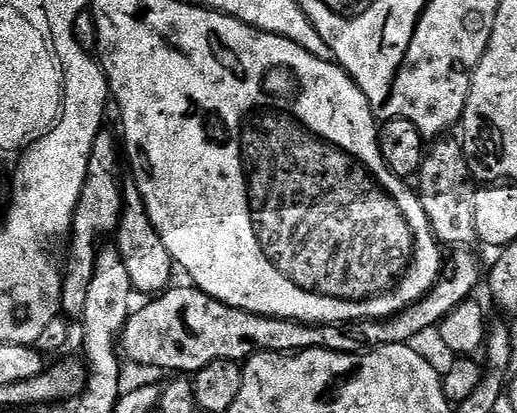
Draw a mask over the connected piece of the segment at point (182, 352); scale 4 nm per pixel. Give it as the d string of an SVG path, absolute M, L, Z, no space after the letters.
M455 248L446 255L441 266L441 273L435 282L435 287L421 300L414 302L409 308L405 308L392 318L382 320L368 320L366 322L344 322L342 324L308 324L306 322L294 322L292 318L270 318L253 312L238 310L232 306L218 302L213 296L201 292L194 284L187 286L172 285L162 294L152 297L143 307L132 313L131 319L125 324L123 334L119 337L121 354L124 359L136 362L139 366L152 366L155 370L175 370L179 376L194 376L201 368L205 368L214 362L237 362L253 357L254 354L273 352L274 354L294 354L301 350L328 350L329 352L341 352L342 354L361 354L376 346L388 346L398 342L407 344L418 334L426 330L434 331L453 308L457 308L462 302L472 297L471 293L479 286L479 281L484 281L485 270L479 267L479 258L471 251L471 248Z

